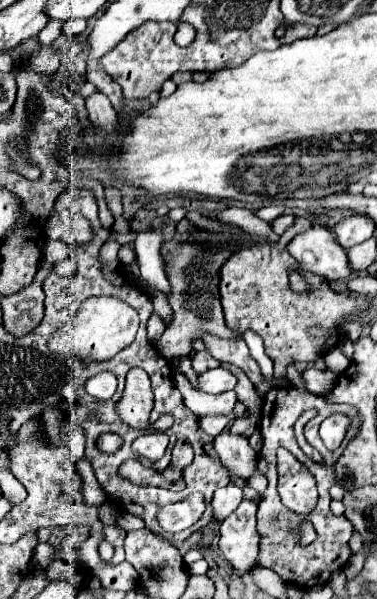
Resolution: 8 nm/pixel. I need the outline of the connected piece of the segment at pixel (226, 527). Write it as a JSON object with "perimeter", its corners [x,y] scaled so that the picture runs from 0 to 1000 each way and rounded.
{"perimeter":[[[650,816],[639,843],[586,873],[581,917],[597,933],[639,957],[655,957],[687,923],[687,890],[676,883],[676,853],[682,843],[666,840],[682,823]]]}

